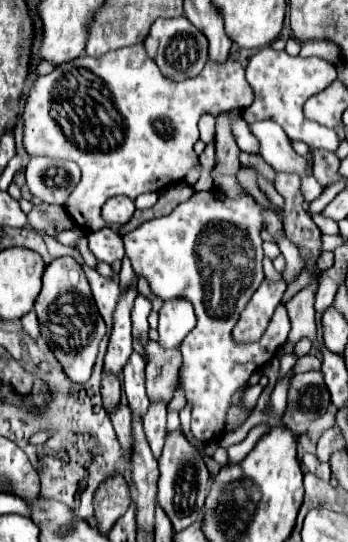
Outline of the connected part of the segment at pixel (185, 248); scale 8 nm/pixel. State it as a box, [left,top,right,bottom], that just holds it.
[124,189,290,443]

